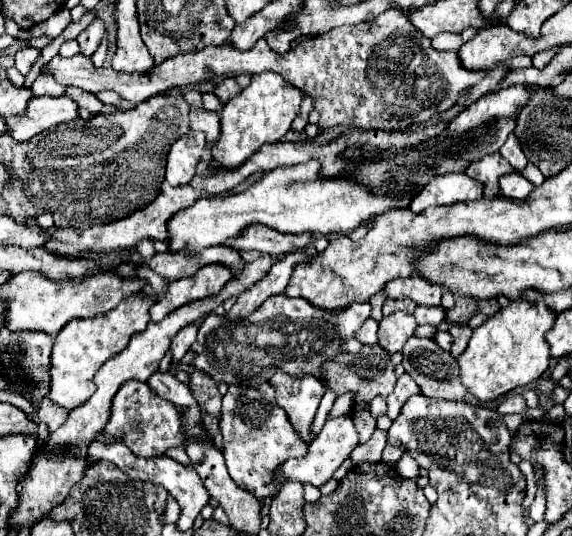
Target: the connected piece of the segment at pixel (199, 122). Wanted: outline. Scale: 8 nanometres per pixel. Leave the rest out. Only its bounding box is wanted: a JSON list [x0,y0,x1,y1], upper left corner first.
[190,107,220,143]

